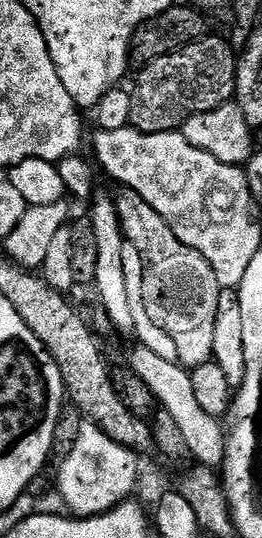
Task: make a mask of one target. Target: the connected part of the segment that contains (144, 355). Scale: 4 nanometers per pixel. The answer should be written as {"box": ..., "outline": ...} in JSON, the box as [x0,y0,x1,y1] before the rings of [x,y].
{"box":[128,347,226,468],"outline":[[[142,347],[139,351],[132,352],[128,366],[137,373],[140,381],[144,381],[144,385],[148,385],[148,389],[152,389],[161,410],[167,411],[171,414],[172,421],[176,421],[180,434],[188,444],[190,459],[204,467],[221,468],[222,459],[226,456],[226,431],[219,420],[200,409],[200,401],[196,401],[196,389],[192,389],[190,371],[177,361],[169,363],[164,356],[157,355],[150,347]]]}

